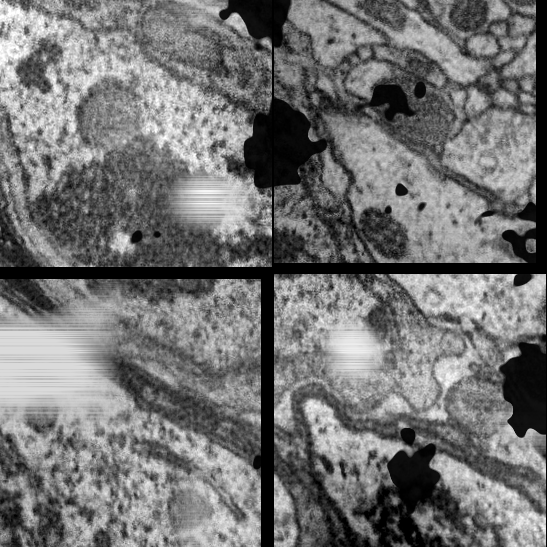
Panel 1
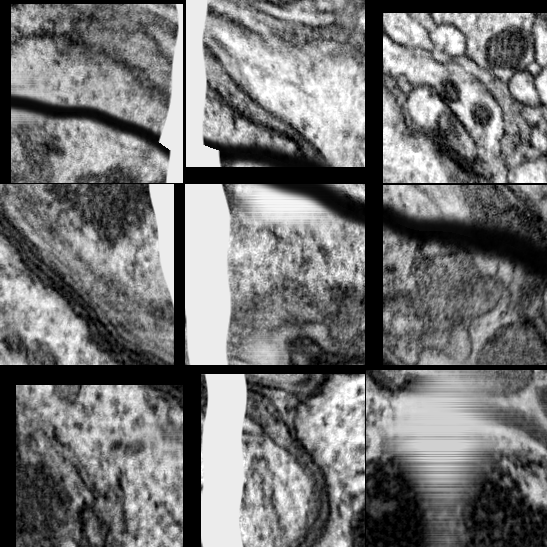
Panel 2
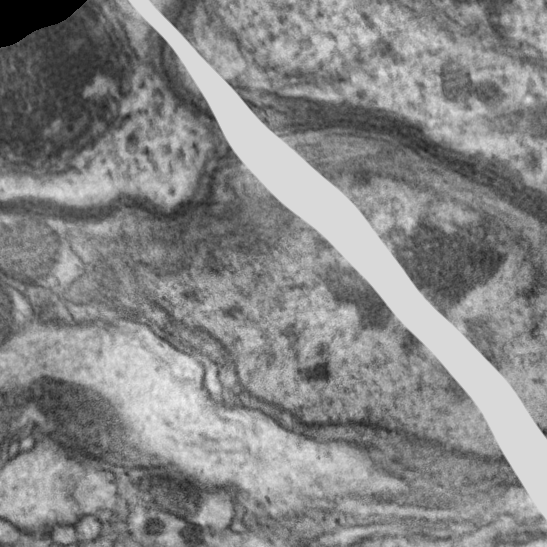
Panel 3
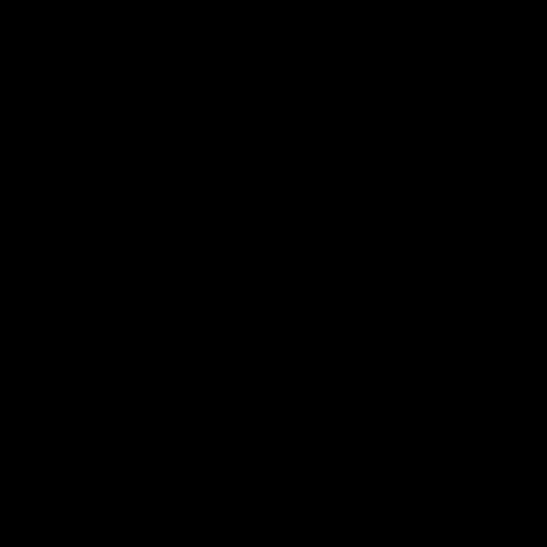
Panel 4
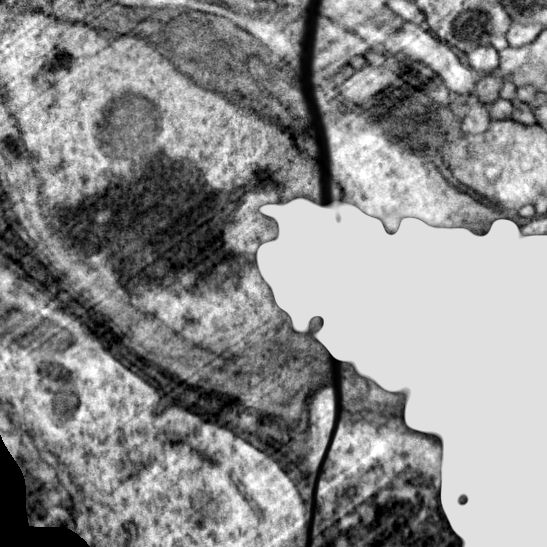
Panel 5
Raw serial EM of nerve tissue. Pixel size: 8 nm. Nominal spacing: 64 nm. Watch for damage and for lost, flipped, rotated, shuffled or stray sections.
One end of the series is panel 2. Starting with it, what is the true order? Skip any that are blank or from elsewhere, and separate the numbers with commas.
2, 3, 5, 1

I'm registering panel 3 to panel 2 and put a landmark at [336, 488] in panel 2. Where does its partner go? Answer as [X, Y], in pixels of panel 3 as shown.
[161, 87]

